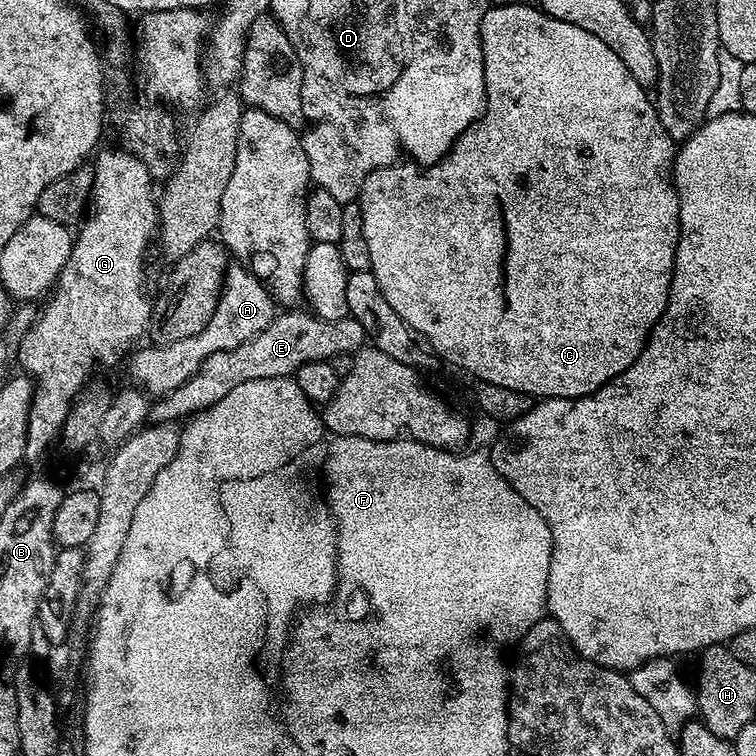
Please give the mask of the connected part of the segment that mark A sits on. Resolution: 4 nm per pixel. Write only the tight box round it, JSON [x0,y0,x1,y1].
[128,263,278,397]

